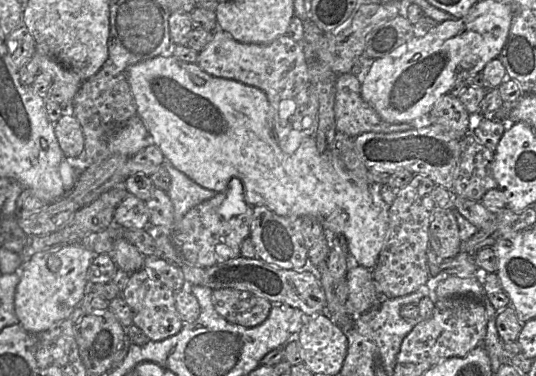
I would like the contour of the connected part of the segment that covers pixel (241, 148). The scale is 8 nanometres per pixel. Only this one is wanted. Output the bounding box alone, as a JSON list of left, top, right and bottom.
[127,53,389,270]

